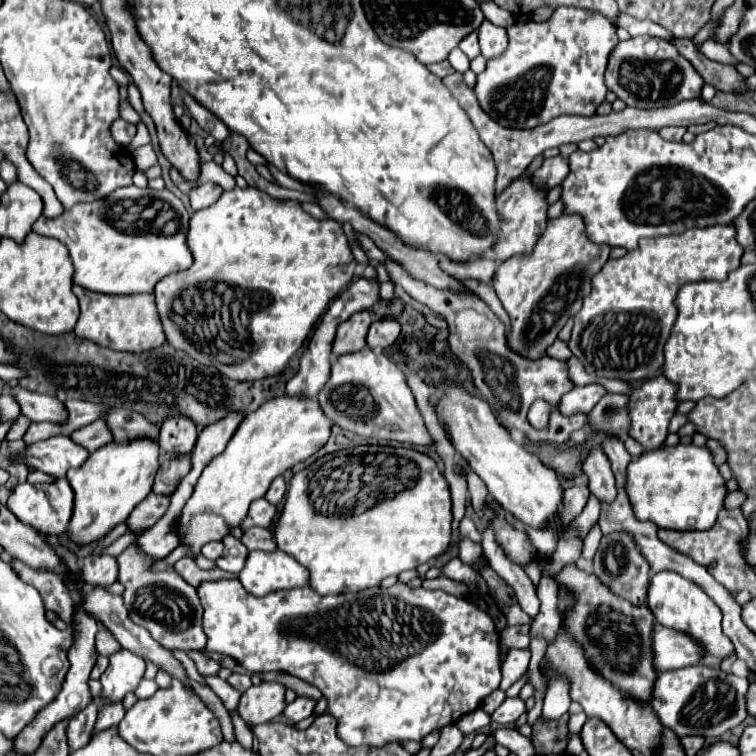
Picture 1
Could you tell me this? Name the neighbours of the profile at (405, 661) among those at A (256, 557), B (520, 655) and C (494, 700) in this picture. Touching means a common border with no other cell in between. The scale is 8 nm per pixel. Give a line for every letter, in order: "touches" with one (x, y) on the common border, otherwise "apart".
A: touches (268, 593)
B: touches (501, 673)
C: touches (488, 695)

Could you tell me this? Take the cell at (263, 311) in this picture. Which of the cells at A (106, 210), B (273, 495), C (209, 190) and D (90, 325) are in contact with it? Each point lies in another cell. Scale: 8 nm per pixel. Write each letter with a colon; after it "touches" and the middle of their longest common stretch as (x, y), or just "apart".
A: touches (188, 250)
B: apart
C: touches (210, 206)
D: touches (158, 317)

